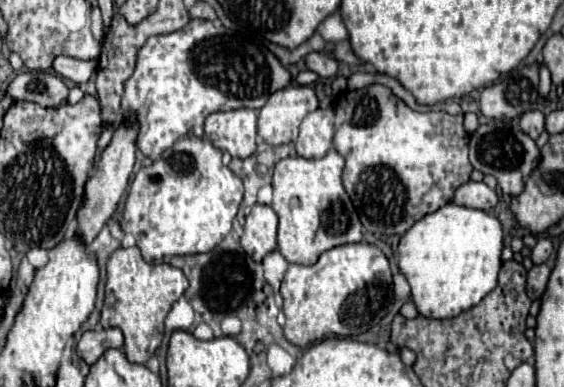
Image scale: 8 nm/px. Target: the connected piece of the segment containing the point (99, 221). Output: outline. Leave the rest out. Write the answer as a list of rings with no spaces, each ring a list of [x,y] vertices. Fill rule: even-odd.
[[[119,123],[115,125],[115,135],[109,143],[109,147],[101,153],[97,171],[87,179],[85,185],[85,203],[77,213],[77,231],[81,231],[81,239],[85,239],[85,245],[91,245],[91,241],[99,235],[99,231],[107,225],[111,215],[115,213],[119,199],[123,197],[129,177],[135,165],[135,137],[137,137],[137,123]]]

